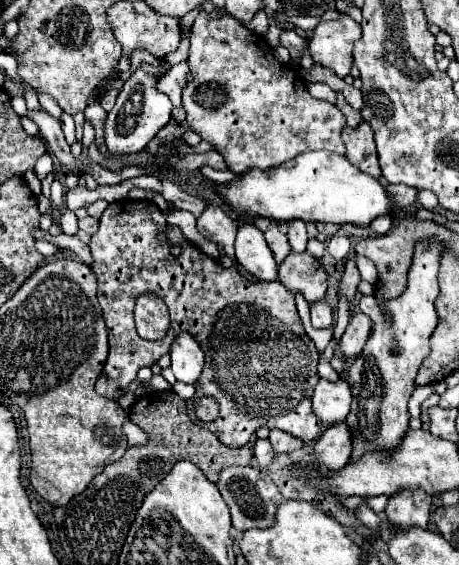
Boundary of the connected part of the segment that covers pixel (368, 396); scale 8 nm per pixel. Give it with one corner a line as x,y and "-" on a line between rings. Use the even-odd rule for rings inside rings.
436,239
418,243
408,273
406,291
384,305
378,305
374,295
362,297
358,303
360,311
374,321
374,331
364,351
354,359
348,371
348,383
352,385
352,409
350,419
346,417
346,423
352,431
354,459
378,447
394,449
408,431
408,399
416,389
414,375
420,367
418,363
422,363
430,351
430,335
438,321
434,301
438,297
440,253
442,247
436,243
-
386,317
390,323
386,323
-
392,347
398,347
398,353
392,353

